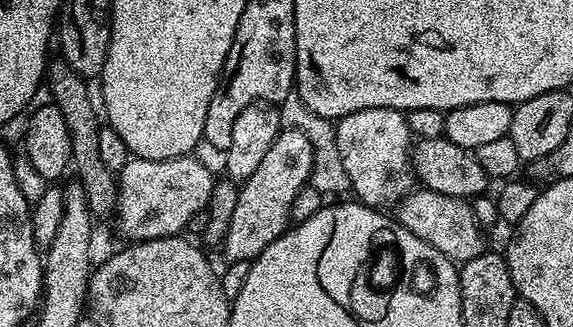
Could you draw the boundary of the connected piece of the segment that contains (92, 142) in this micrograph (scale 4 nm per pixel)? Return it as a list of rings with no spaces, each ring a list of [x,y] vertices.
[[[62,58],[53,59],[47,65],[46,86],[52,95],[52,103],[58,106],[58,110],[62,110],[62,118],[66,118],[66,130],[70,130],[71,167],[74,169],[75,179],[79,180],[82,190],[86,190],[88,209],[92,211],[93,217],[100,218],[107,212],[108,215],[115,213],[118,176],[117,173],[106,170],[102,158],[98,158],[98,134],[102,127],[102,120],[98,115],[97,101],[95,104],[88,97],[88,84],[89,81],[77,74]]]

